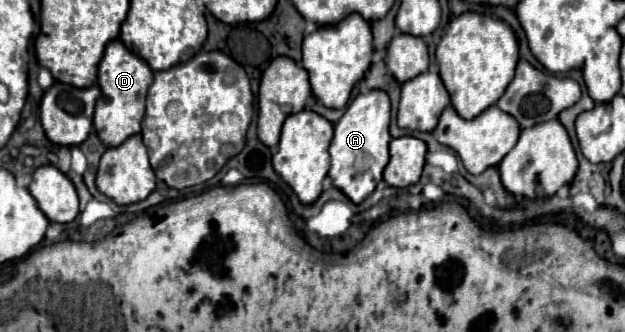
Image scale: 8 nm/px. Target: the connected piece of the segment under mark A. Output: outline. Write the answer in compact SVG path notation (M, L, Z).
M371 90L367 94L357 94L347 106L343 118L335 124L335 136L329 146L329 176L333 178L333 184L355 204L365 200L375 190L377 182L383 178L383 168L389 162L389 118L391 102L387 92Z

